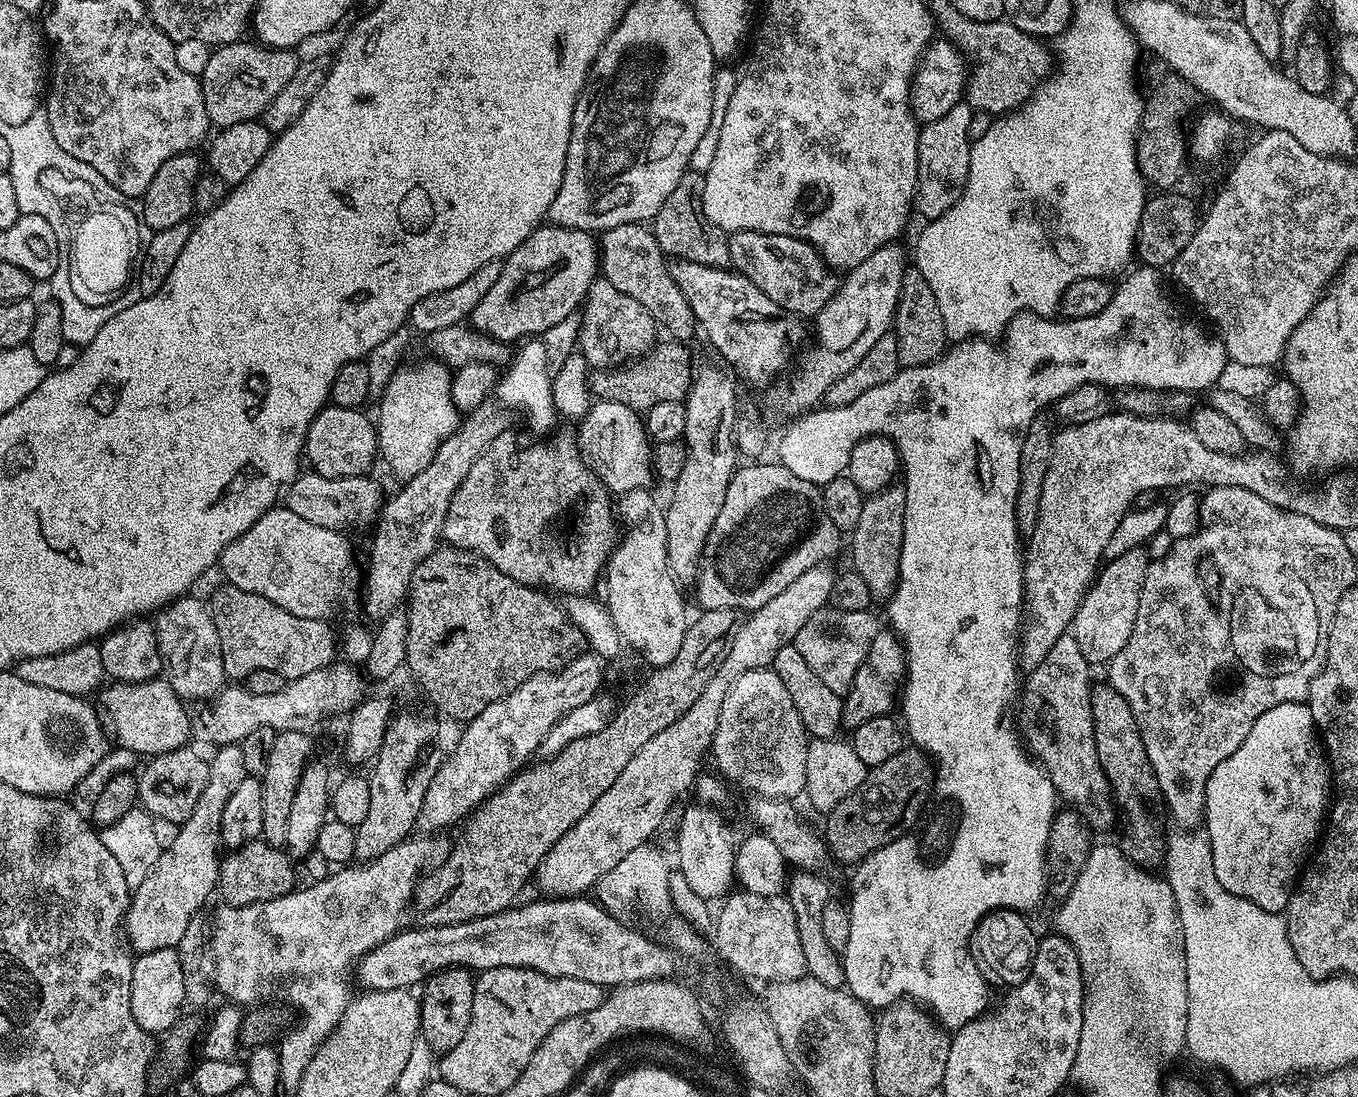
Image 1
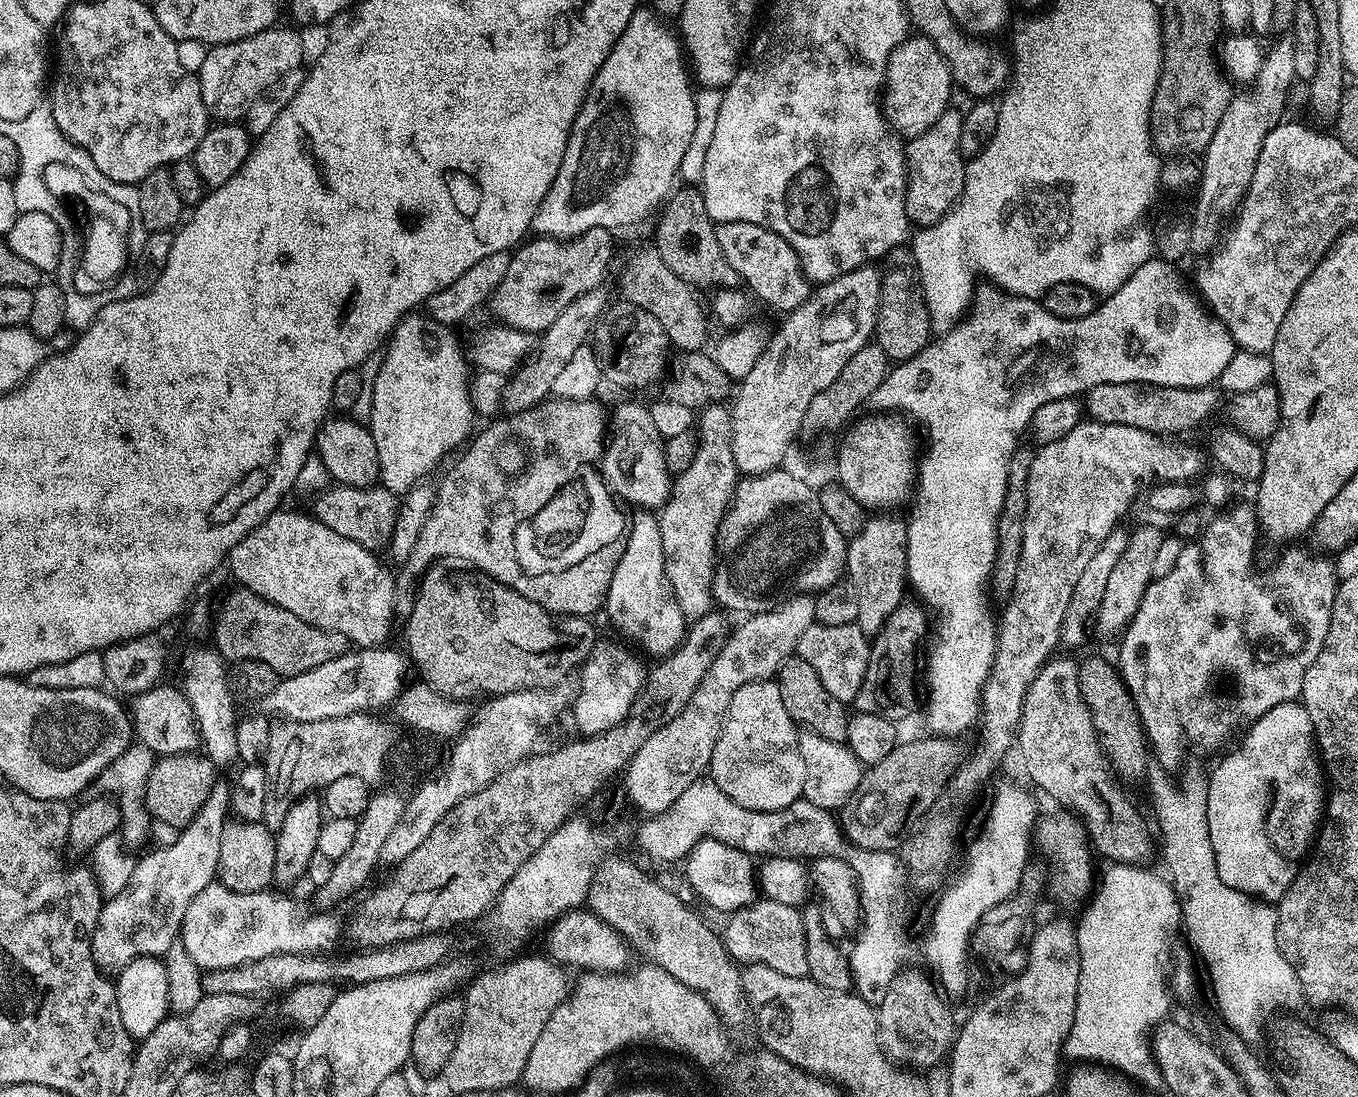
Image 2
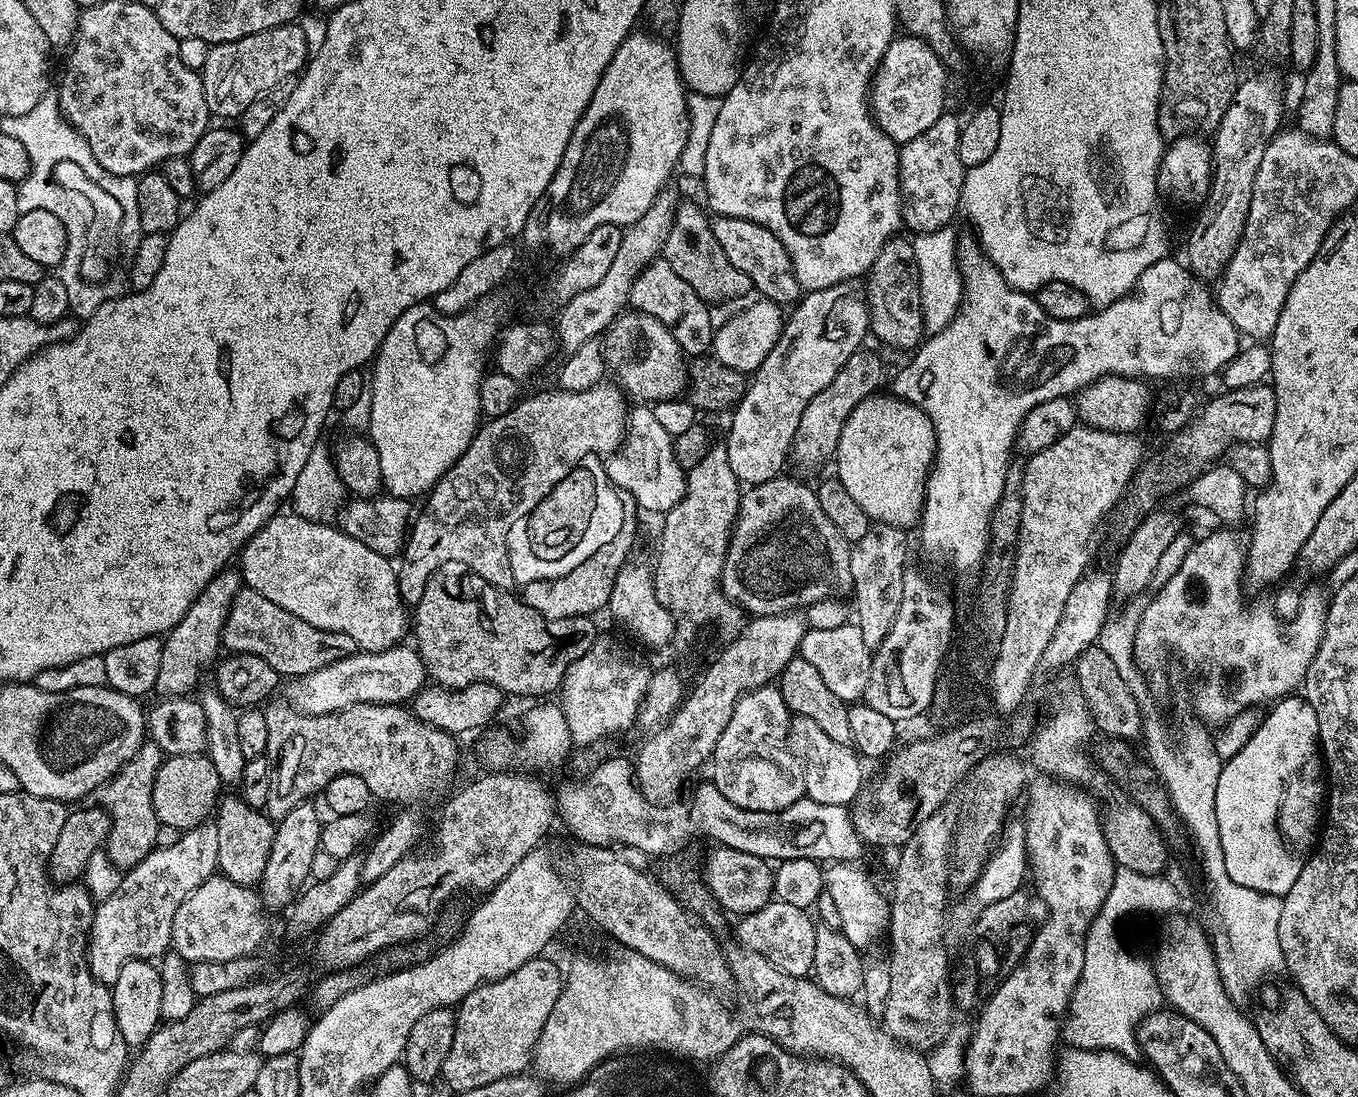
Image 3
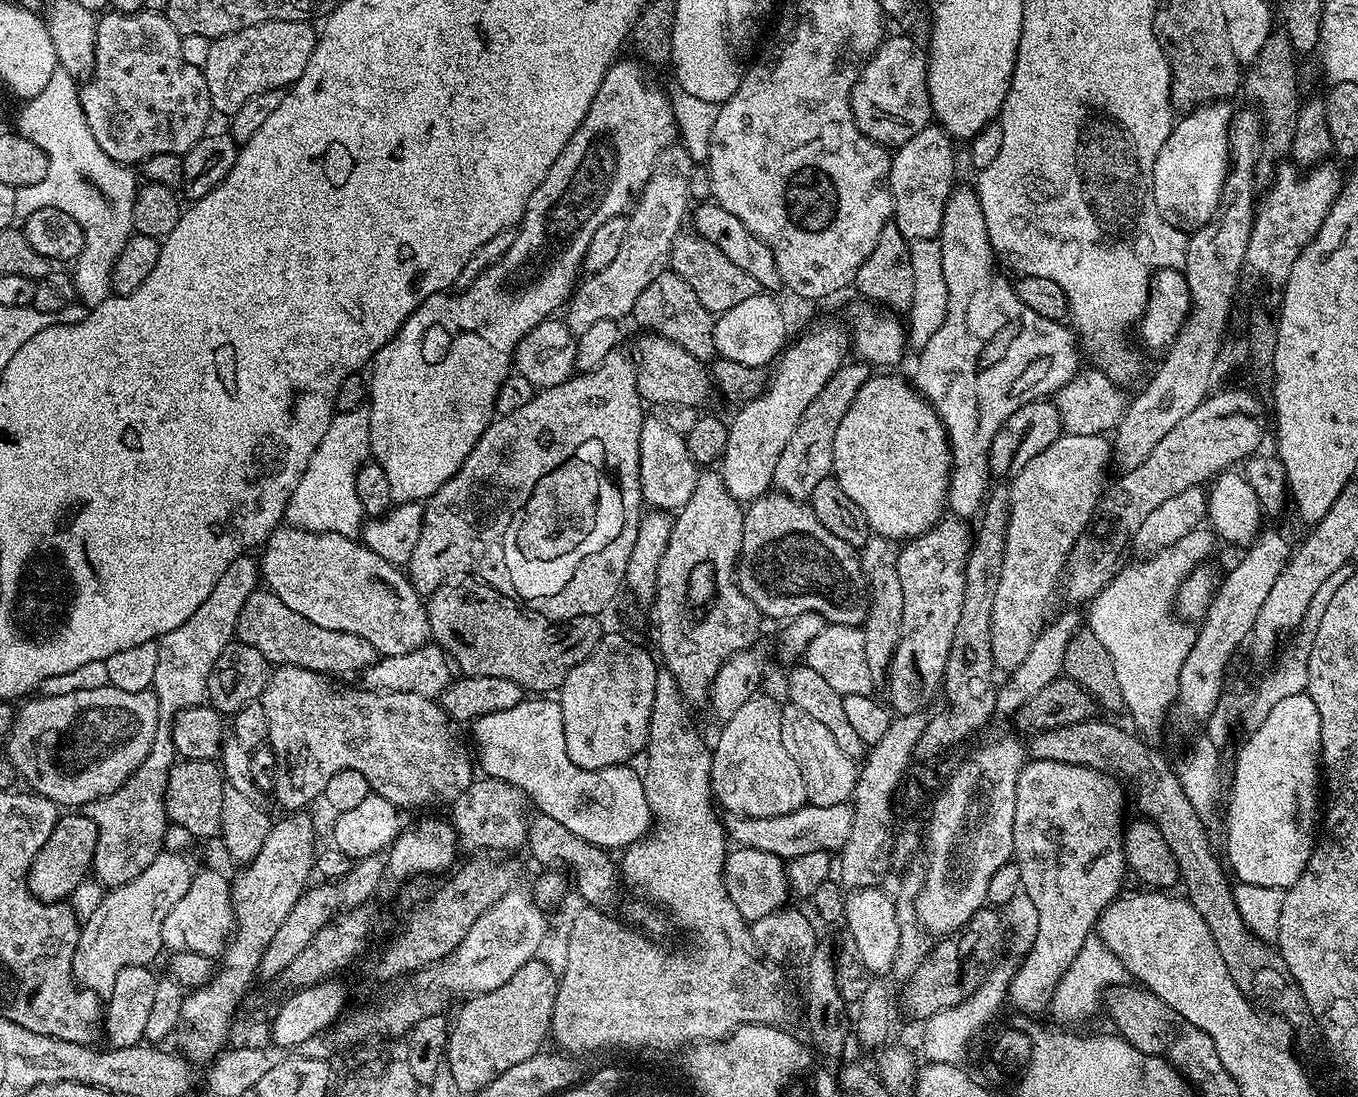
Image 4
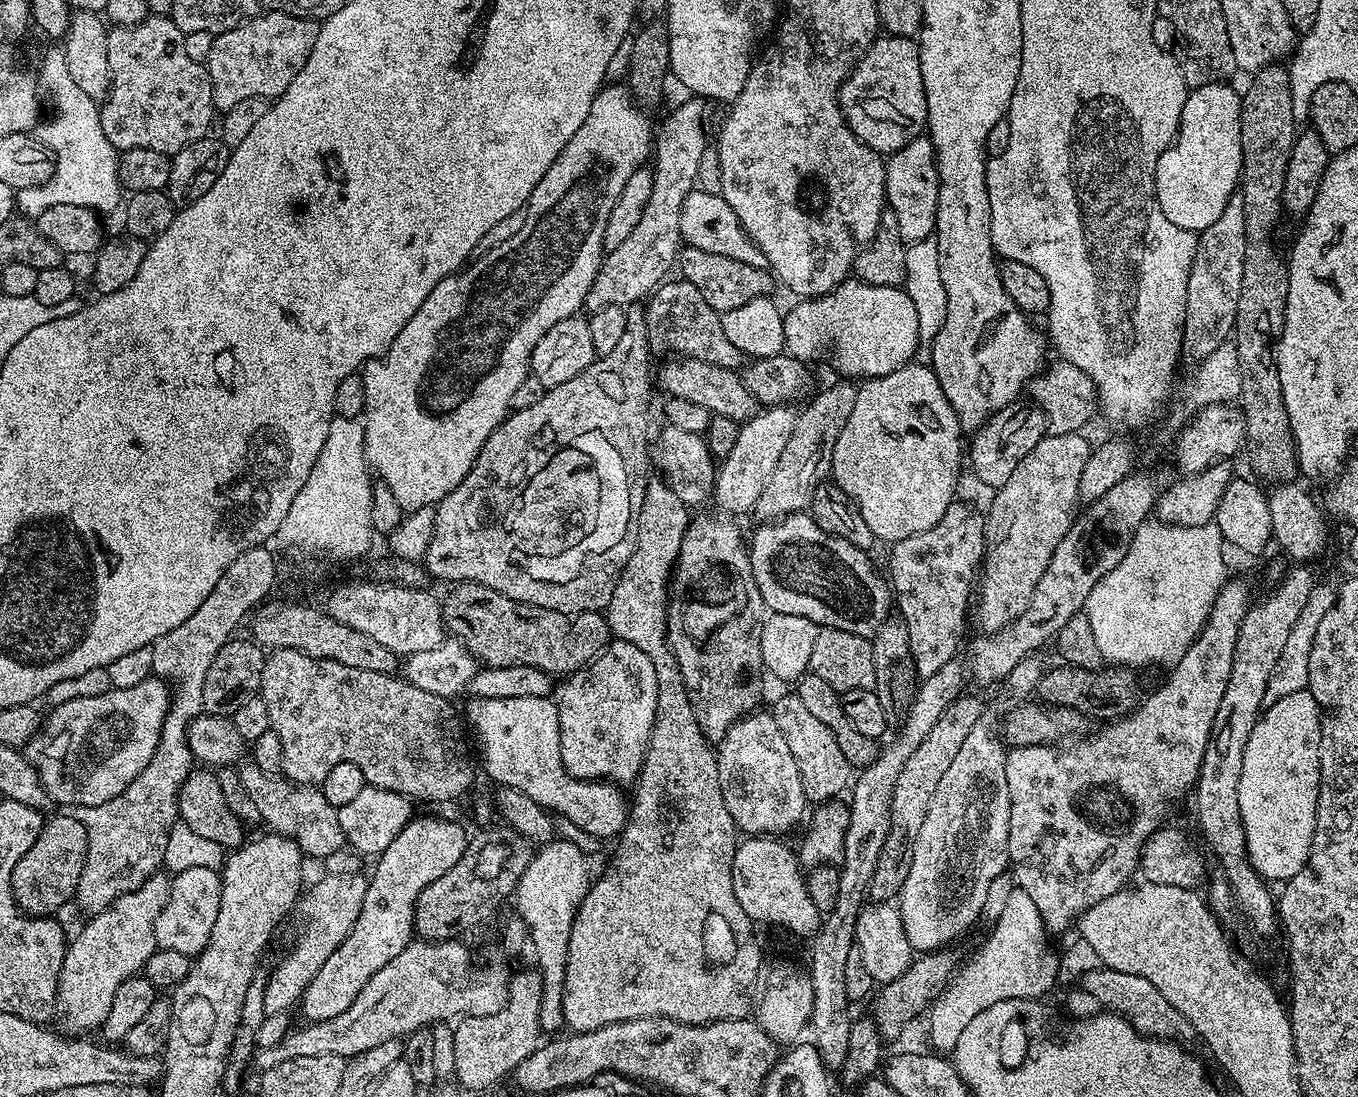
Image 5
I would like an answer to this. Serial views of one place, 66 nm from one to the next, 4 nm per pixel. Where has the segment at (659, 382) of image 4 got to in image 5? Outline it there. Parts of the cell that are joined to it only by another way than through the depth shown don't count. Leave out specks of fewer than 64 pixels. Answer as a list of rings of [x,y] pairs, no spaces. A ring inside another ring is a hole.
[[[668,358],[664,365],[658,368],[658,388],[671,398],[684,398],[686,402],[695,402],[702,406],[712,416],[725,416],[737,422],[743,422],[755,416],[758,405],[754,394],[746,390],[746,386],[740,381],[740,372],[714,366],[710,362],[701,360],[685,360],[683,358]]]

